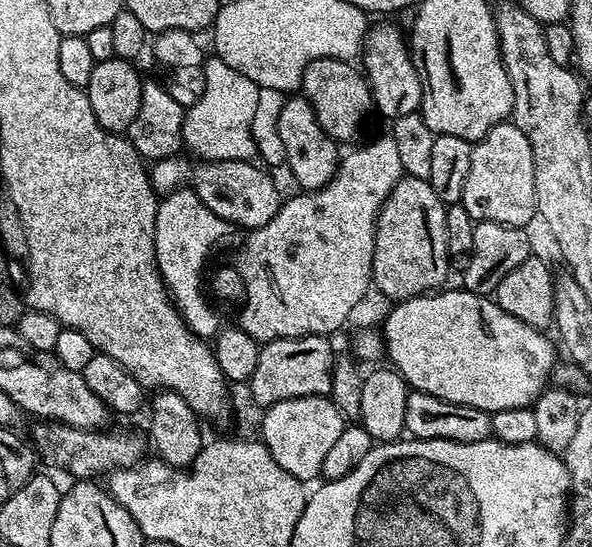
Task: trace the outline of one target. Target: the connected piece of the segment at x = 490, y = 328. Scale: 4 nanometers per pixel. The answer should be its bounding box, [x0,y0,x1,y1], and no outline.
[380,289,554,413]

